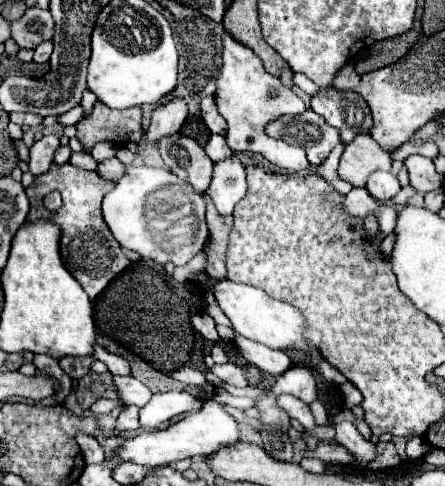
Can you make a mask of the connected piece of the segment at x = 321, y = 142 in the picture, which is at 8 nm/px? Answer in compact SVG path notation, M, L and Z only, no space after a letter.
M306 109L300 115L282 115L270 121L266 125L266 133L290 145L302 147L312 165L324 163L330 151L340 143L340 133L312 109Z

